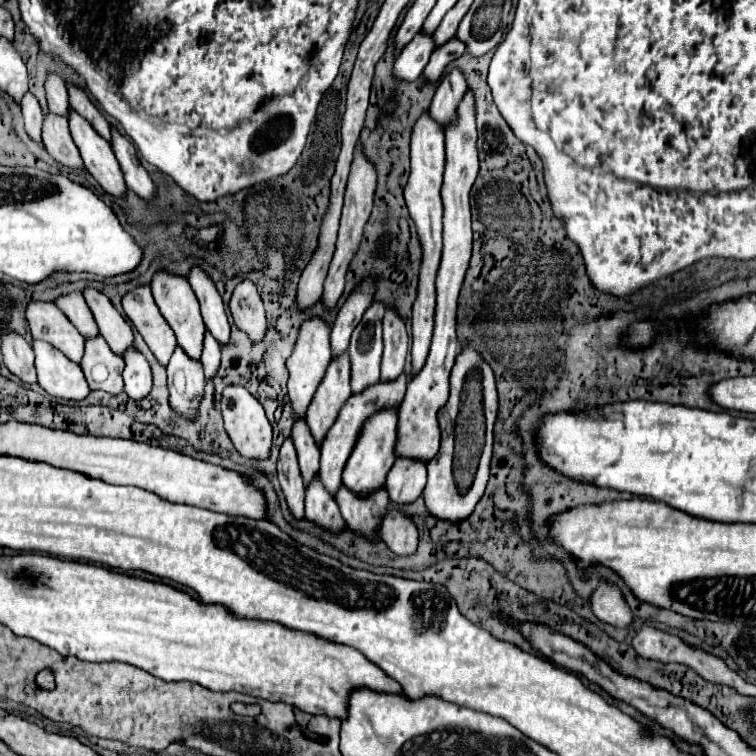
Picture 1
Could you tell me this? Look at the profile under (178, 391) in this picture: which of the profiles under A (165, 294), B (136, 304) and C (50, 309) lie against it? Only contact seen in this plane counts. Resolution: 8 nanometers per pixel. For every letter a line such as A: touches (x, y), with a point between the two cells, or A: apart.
A: touches (187, 354)
B: touches (170, 357)
C: apart

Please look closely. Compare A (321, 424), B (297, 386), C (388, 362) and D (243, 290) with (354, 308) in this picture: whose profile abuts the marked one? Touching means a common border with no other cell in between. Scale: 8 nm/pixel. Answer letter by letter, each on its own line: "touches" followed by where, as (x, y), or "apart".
A: touches (339, 356)
B: touches (329, 344)
C: apart
D: apart

